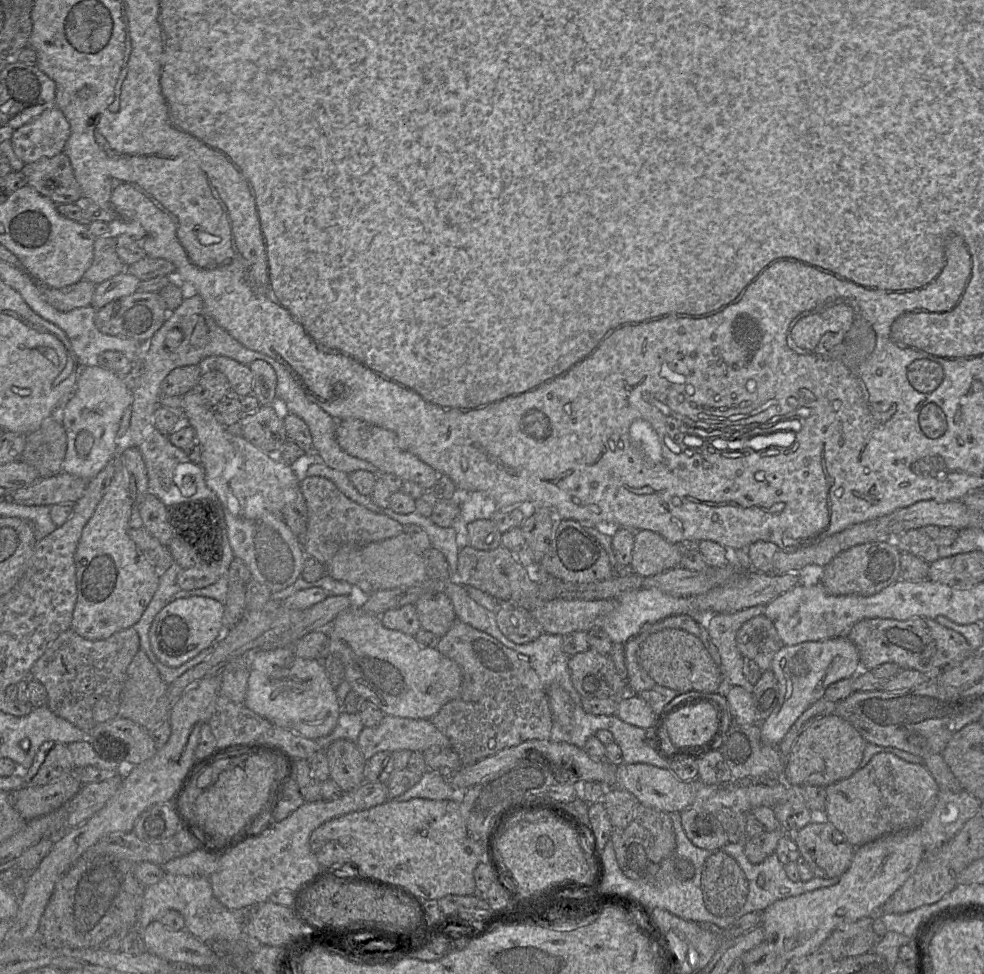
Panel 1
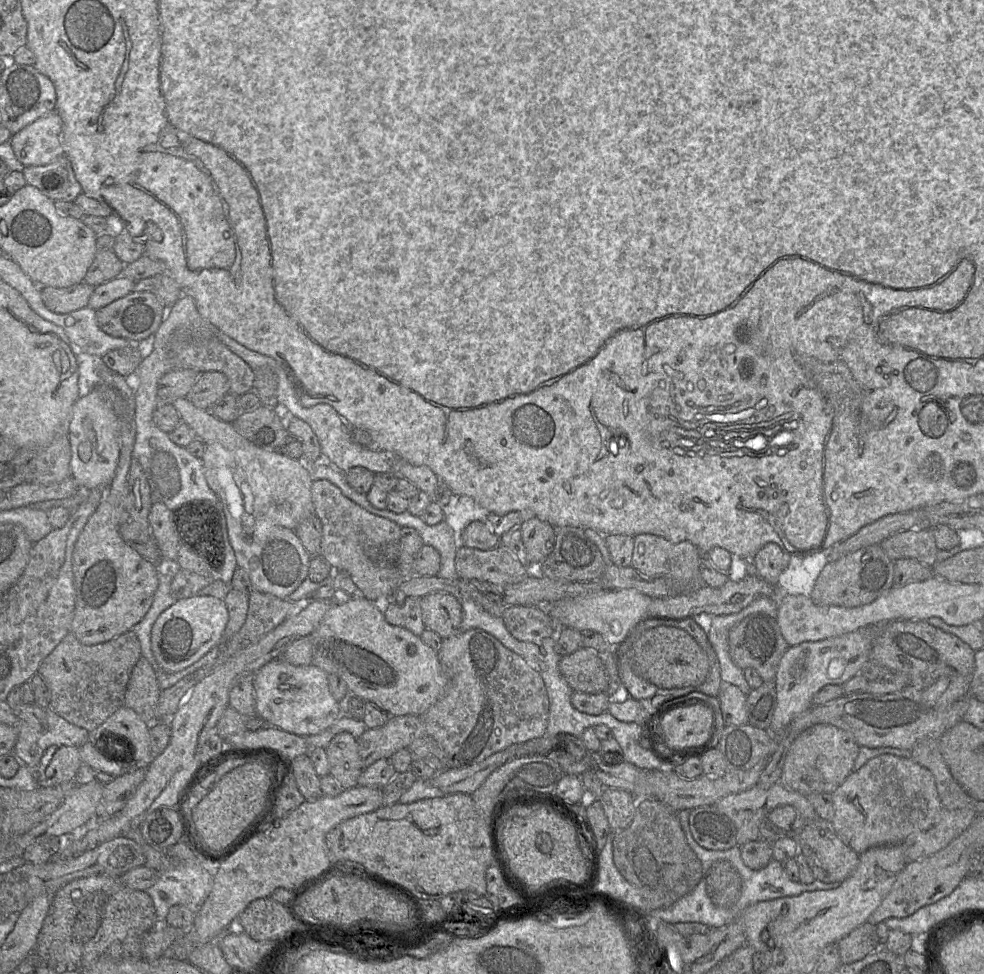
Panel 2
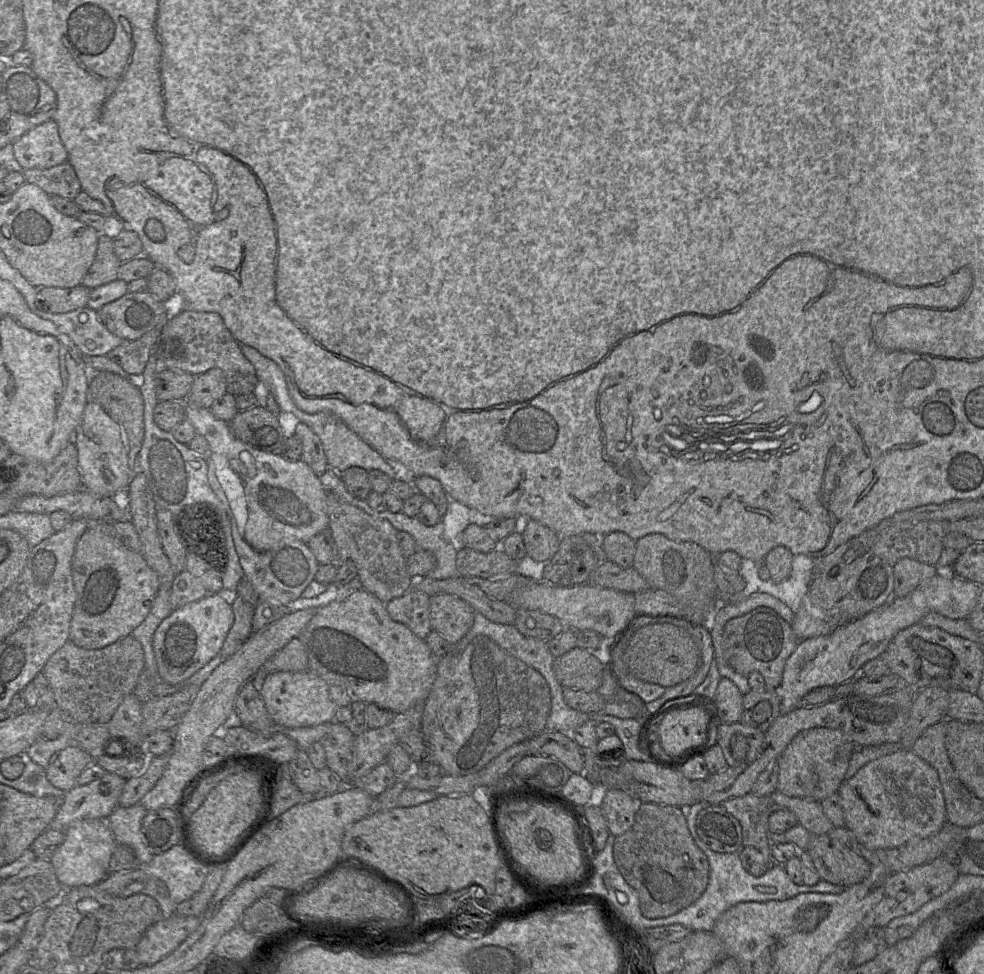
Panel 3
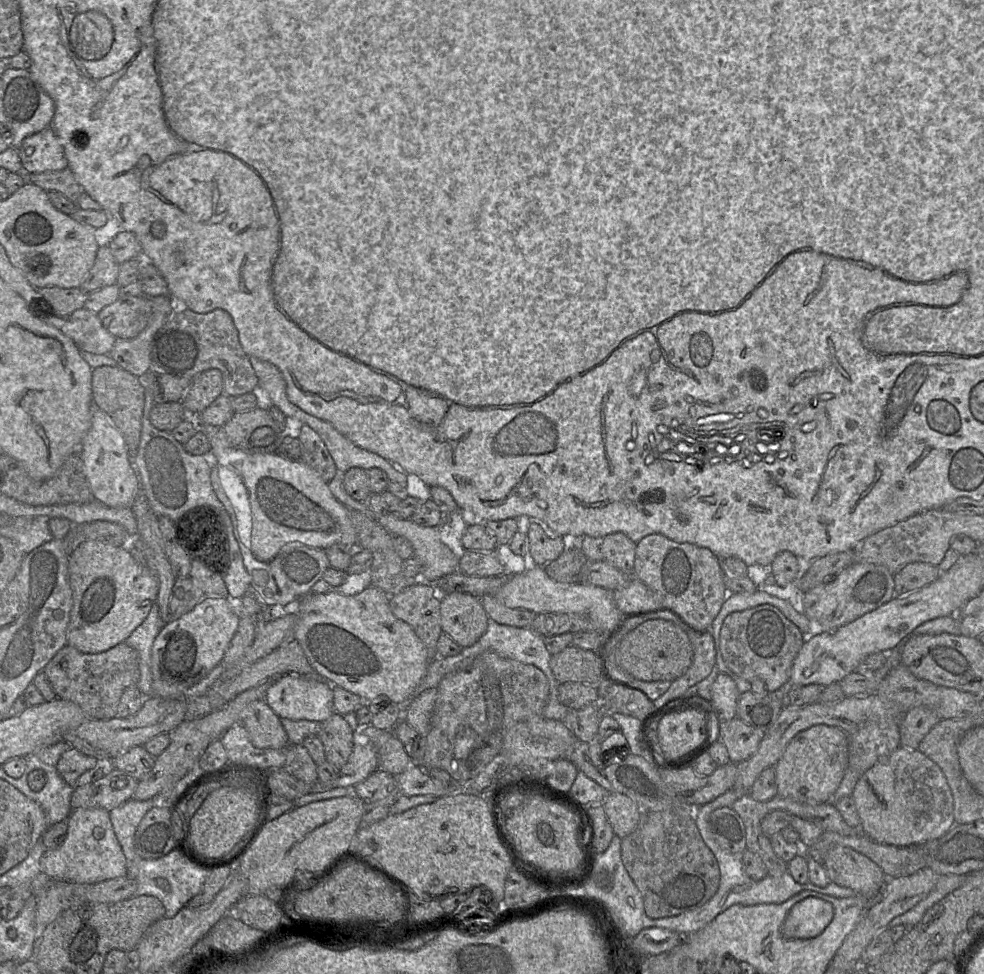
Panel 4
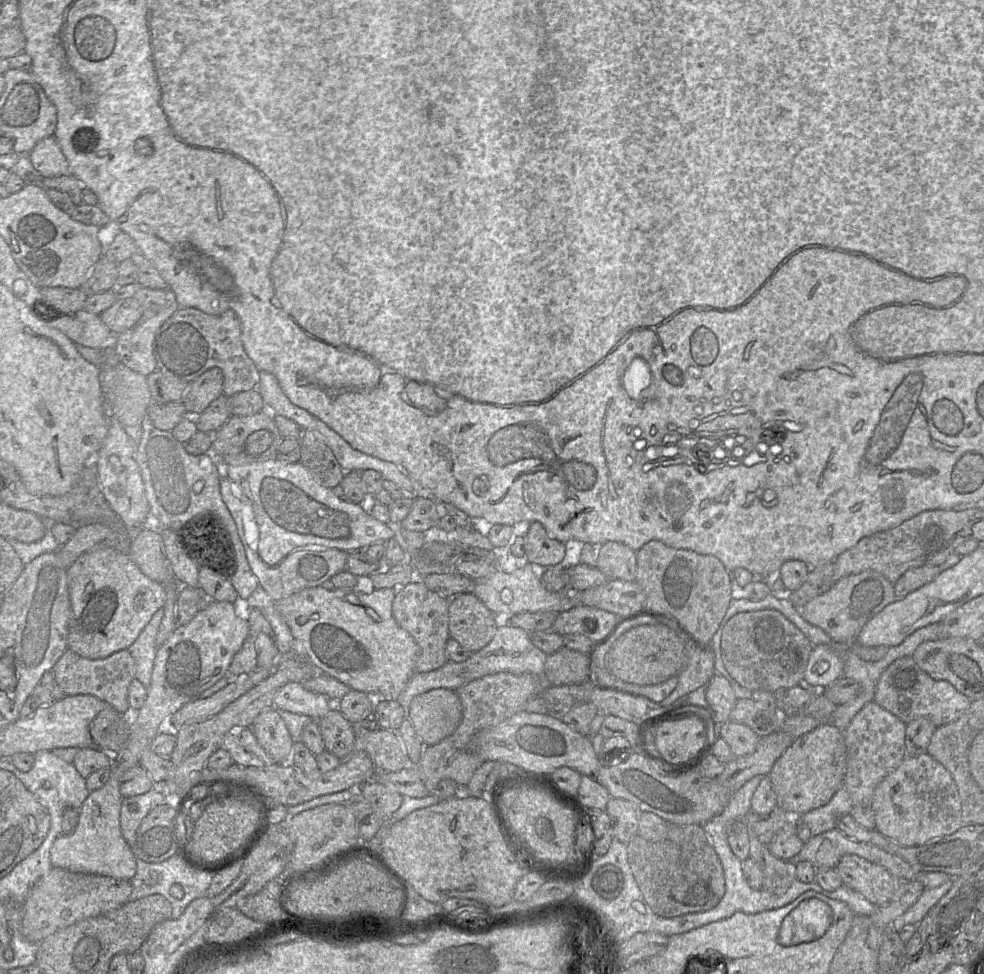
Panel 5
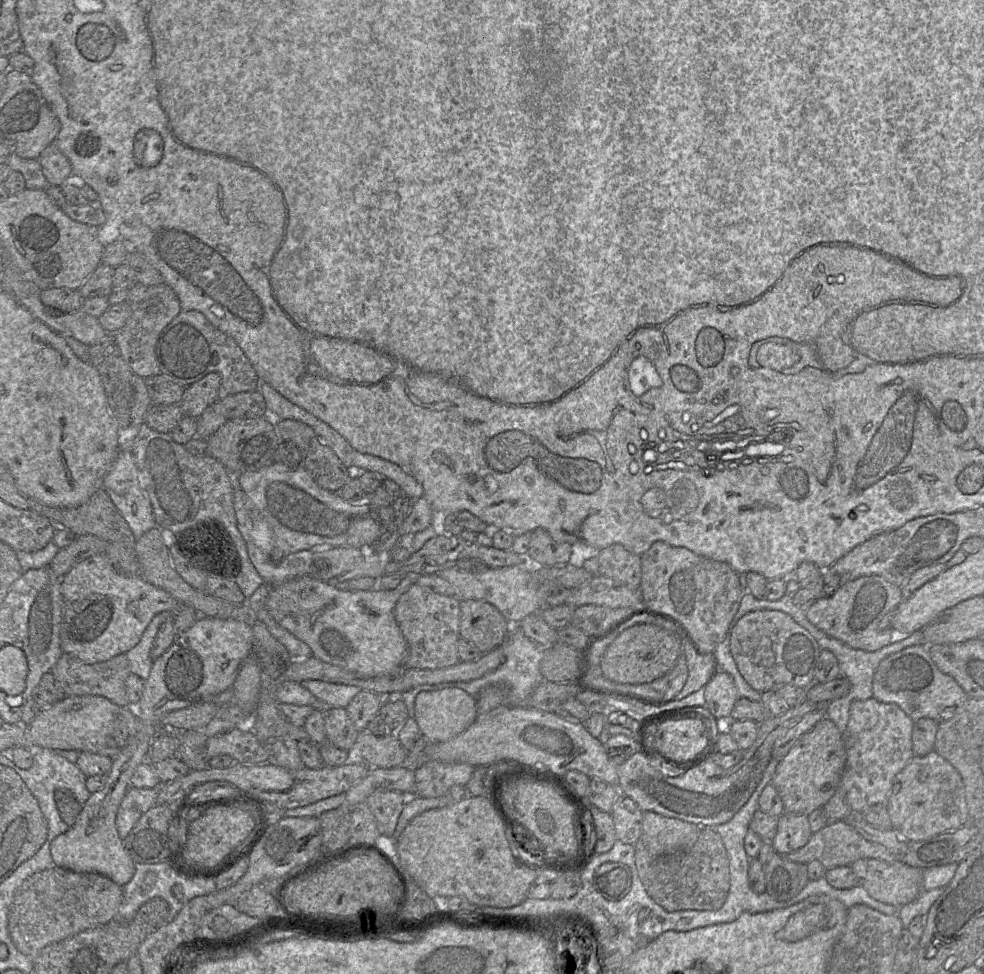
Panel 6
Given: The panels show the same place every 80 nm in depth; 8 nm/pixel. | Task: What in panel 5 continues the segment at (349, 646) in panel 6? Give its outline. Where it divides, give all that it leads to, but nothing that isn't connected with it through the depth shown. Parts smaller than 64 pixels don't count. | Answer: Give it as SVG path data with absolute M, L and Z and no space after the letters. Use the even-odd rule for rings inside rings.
M322 586L305 588L288 597L275 602L275 608L289 626L305 658L319 667L325 674L334 677L347 685L351 690L365 692L373 698L397 698L404 690L412 676L416 673L415 664L419 655L419 646L414 638L404 630L395 620L392 613L392 604L398 588L375 589L369 594L355 589L335 589L329 591Z

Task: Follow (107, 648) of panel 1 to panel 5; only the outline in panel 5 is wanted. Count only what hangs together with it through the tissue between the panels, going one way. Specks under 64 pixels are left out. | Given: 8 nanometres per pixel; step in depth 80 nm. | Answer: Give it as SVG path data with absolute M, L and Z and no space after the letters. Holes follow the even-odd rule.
M68 648L51 671L65 695L92 695L120 713L130 713L128 688L136 678L136 665L128 649L115 652L106 658L88 659Z

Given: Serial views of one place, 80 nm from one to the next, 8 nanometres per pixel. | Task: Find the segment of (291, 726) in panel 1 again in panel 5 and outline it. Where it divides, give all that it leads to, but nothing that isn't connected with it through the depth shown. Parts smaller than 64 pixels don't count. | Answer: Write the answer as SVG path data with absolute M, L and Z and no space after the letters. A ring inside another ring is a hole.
M289 682L275 694L273 706L296 714L320 719L332 707L333 702L323 694L307 690L301 683Z

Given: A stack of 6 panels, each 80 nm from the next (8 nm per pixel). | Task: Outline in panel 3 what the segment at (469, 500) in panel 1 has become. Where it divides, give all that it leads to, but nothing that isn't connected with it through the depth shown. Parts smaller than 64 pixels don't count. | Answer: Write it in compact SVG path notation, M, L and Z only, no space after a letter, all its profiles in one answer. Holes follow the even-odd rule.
M451 500L446 513L441 519L444 524L444 536L459 551L465 547L463 545L463 532L467 526L470 524L484 526L486 518L479 511L458 501Z

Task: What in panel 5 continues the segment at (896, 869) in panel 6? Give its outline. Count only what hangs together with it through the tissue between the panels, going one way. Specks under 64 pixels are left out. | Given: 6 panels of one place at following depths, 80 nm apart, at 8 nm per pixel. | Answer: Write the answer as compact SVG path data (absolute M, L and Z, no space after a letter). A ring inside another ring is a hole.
M854 854L844 855L835 870L843 885L877 906L889 903L902 881L908 881L901 880L883 866Z

